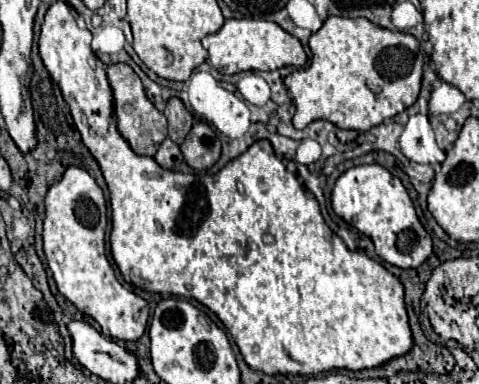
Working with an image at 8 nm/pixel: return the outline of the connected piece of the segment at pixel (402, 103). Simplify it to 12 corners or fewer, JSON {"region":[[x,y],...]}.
{"region":[[330,16],[284,80],[298,130],[366,132],[418,100],[418,40]]}

